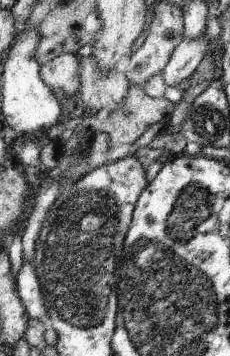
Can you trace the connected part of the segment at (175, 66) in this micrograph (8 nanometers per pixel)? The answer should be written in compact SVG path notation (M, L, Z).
M183 37L182 41L177 43L164 69L166 85L178 87L180 83L190 78L207 55L209 45L210 42L206 42L204 38Z

